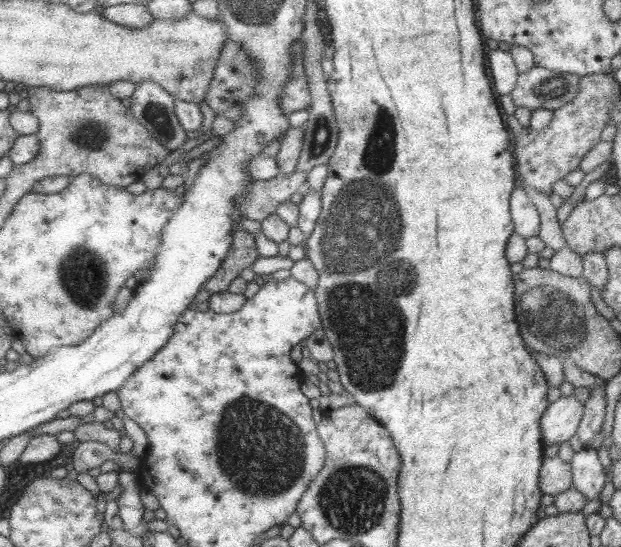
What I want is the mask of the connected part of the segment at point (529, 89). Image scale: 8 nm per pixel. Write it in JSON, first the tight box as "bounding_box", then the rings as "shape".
{"bounding_box":[509,65,578,110],"shape":[[[535,65],[528,73],[519,74],[509,94],[516,107],[556,110],[578,95],[578,84],[578,75]]]}

